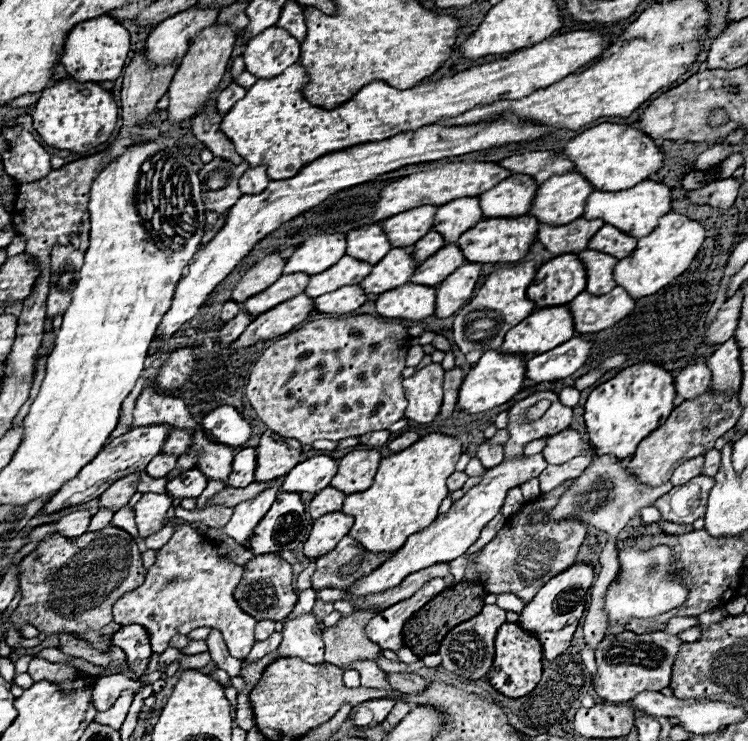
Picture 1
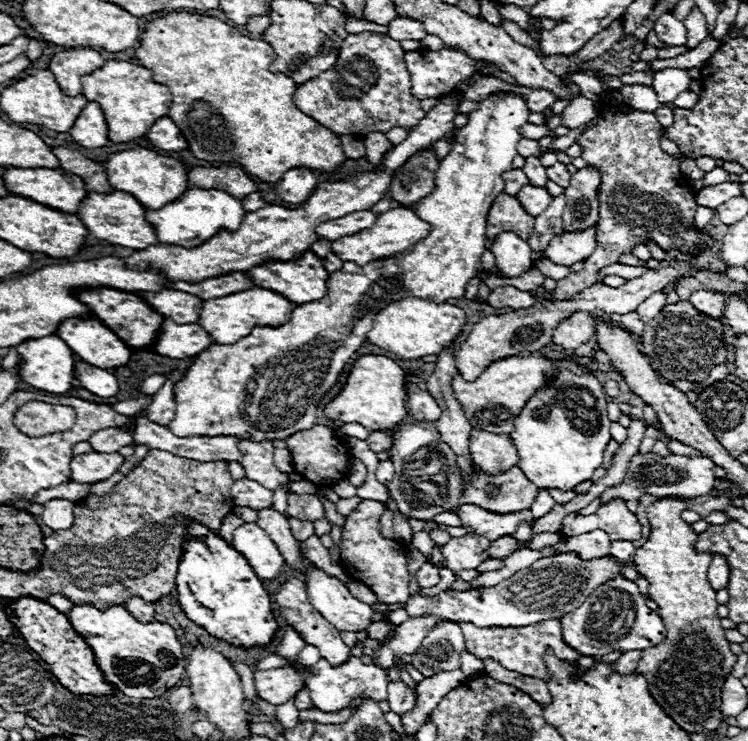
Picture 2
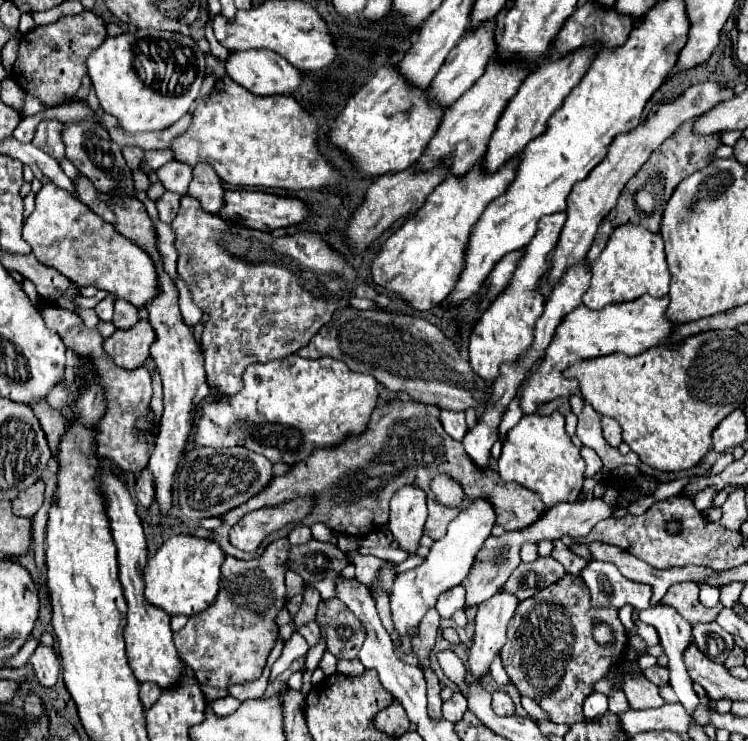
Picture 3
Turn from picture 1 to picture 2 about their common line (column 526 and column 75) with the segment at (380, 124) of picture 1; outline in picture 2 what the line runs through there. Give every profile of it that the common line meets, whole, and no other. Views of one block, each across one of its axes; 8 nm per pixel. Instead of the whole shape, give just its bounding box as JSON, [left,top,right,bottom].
[48,48,106,96]

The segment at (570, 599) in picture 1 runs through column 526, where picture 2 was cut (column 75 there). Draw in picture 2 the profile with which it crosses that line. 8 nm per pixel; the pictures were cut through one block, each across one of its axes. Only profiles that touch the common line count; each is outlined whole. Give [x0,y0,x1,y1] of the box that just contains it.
[66,604,186,698]

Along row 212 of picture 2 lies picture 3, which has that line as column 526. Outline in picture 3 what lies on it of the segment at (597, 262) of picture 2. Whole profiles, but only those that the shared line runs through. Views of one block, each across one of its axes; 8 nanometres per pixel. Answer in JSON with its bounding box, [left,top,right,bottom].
[500,574,628,724]

